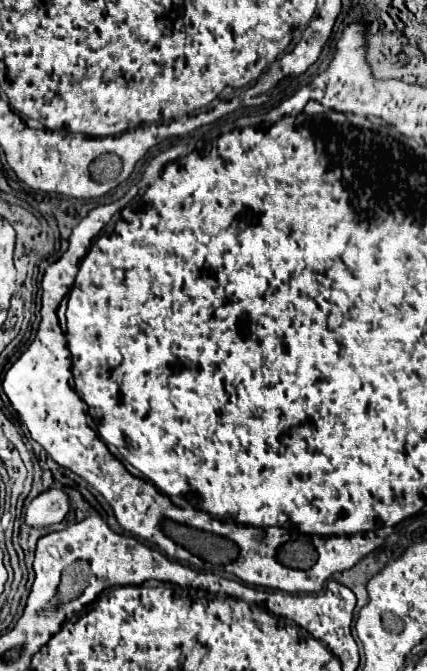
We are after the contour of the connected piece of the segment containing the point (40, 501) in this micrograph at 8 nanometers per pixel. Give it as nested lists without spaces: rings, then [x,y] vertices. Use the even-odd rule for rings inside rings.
[[[49,488],[27,504],[25,522],[29,526],[57,524],[65,518],[65,514],[69,512],[69,506],[71,506],[69,496],[63,490]]]

